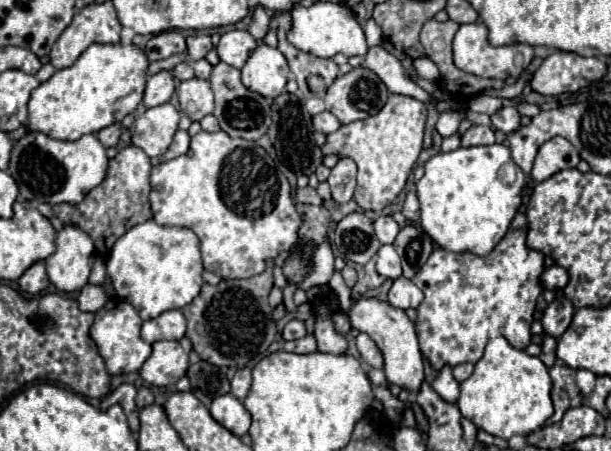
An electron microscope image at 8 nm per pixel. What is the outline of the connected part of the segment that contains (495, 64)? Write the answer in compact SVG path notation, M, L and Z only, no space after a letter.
M476 21L476 23L460 25L458 33L454 35L452 57L454 57L454 65L458 69L466 71L466 73L472 73L472 75L478 75L478 77L488 77L488 79L508 79L508 77L520 75L528 67L528 63L534 57L534 47L522 45L522 43L494 47L494 45L488 43L486 25L482 21Z

